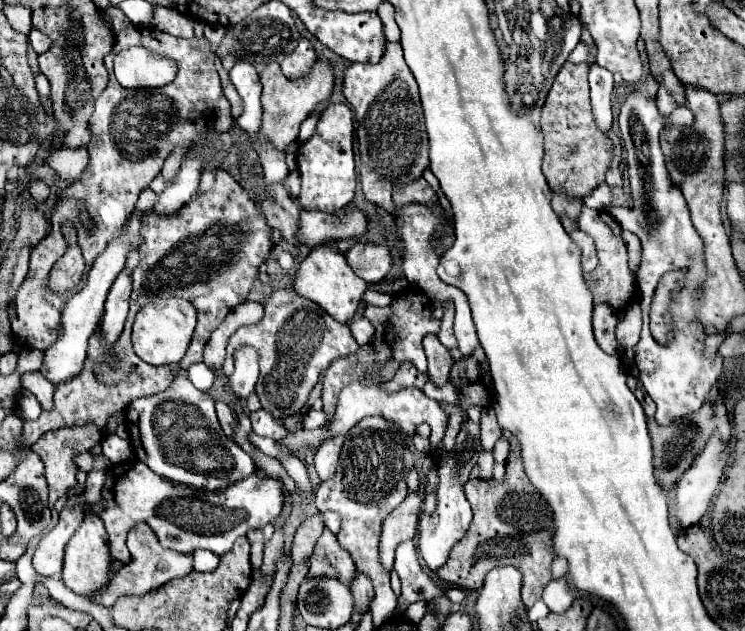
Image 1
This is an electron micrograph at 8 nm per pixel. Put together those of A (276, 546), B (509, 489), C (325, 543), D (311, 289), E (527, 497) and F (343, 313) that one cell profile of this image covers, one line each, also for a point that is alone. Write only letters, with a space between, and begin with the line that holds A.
A
B E
C
D F

